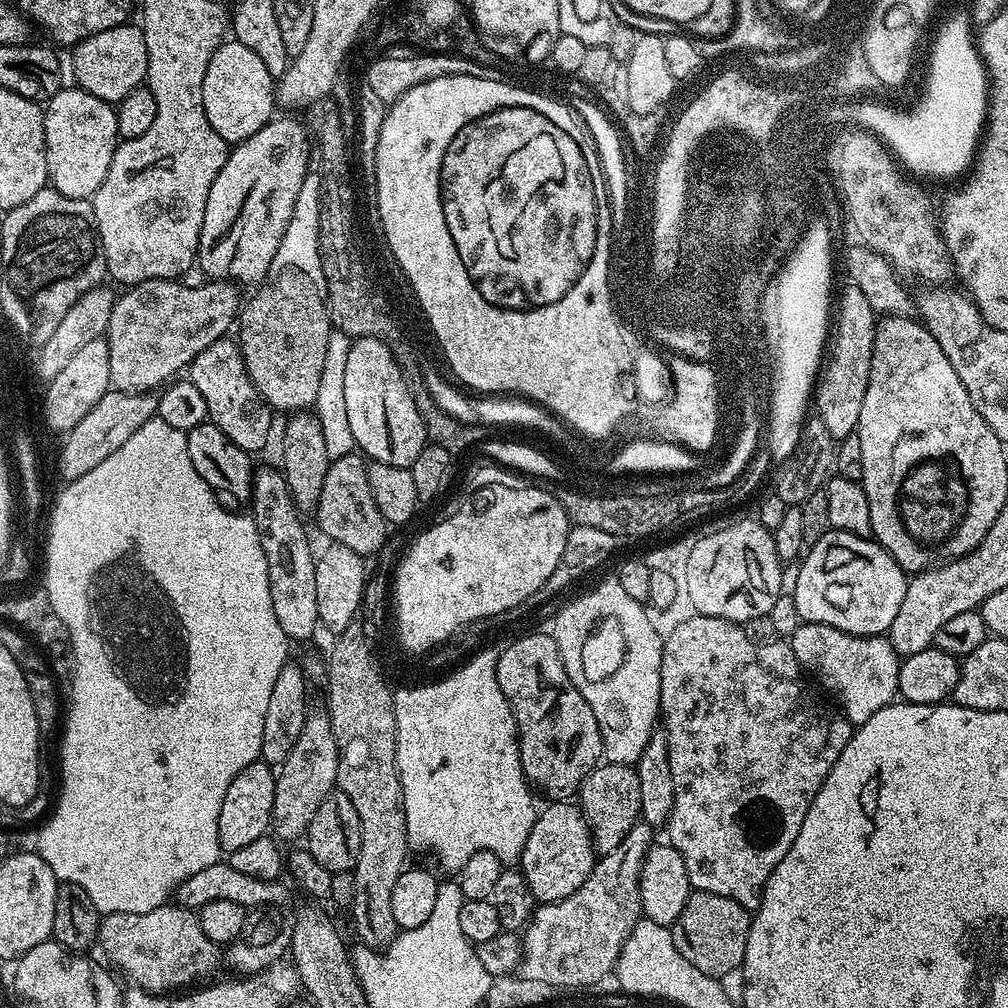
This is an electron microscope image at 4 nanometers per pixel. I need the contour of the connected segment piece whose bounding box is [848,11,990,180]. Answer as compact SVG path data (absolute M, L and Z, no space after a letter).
M958 12L954 18L946 21L936 34L931 50L928 50L928 72L925 98L920 108L911 115L896 115L884 111L882 108L869 107L860 104L859 107L849 109L850 118L854 118L859 127L865 132L873 132L888 145L893 156L913 177L954 178L965 175L973 165L977 155L982 133L987 121L987 107L990 103L990 84L987 68L979 54L974 30L974 22L967 12Z

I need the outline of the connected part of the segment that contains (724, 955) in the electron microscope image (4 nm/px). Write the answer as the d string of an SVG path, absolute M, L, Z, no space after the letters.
M693 891L678 921L678 940L685 958L694 962L698 970L725 978L731 972L739 973L743 969L751 926L749 909L742 907L738 901L722 894Z

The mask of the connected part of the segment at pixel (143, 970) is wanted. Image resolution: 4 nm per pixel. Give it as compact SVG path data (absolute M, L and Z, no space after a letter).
M179 906L155 908L146 914L107 913L101 919L98 940L135 987L157 994L172 994L212 978L207 976L215 974L222 952L221 945L206 938L197 913Z

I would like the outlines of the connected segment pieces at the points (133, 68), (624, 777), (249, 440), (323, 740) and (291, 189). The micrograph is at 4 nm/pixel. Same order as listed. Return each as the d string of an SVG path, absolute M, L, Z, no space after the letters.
M135 23L119 24L110 30L102 30L93 36L87 36L75 45L72 56L72 72L76 75L75 83L85 92L94 94L98 98L109 102L118 102L130 94L130 90L141 87L148 79L148 47L144 37L143 27L134 26Z
M601 763L584 779L578 804L594 829L594 843L599 853L612 852L641 819L642 786L635 767L630 764Z
M235 339L215 340L199 352L192 359L190 379L198 390L202 390L202 398L206 398L211 423L218 425L243 452L255 454L267 442L272 432L274 409L251 380L241 347Z
M313 711L302 734L298 734L298 742L294 742L294 750L290 750L276 772L276 798L271 827L274 832L276 828L275 835L281 841L296 840L299 836L301 839L307 833L314 814L337 787L339 765L340 743L336 741L331 719L325 713L323 716L322 713Z
M273 118L262 129L255 132L250 143L254 146L264 146L264 176L260 176L260 184L256 184L256 192L249 192L237 220L212 248L199 257L199 267L204 267L205 277L216 282L239 282L241 285L252 284L255 280L263 281L271 268L271 260L282 242L291 214L294 212L295 202L298 201L299 191L302 190L303 180L310 171L308 165L308 132L296 120L279 120Z

